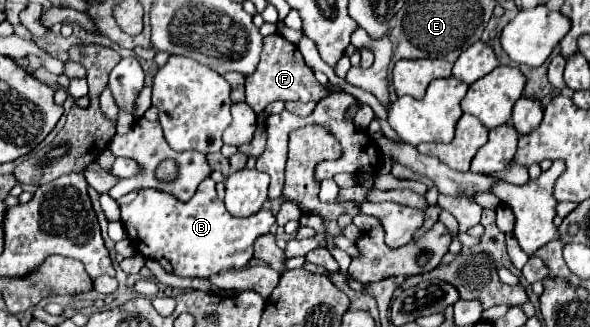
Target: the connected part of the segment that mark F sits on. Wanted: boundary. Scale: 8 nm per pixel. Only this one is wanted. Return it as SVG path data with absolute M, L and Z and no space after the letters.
M281 34L265 36L263 44L265 46L263 46L263 52L261 52L261 62L259 62L255 74L247 76L247 82L245 82L247 104L253 108L255 114L261 114L275 100L283 100L283 102L287 102L287 100L319 102L321 98L331 94L331 90L327 86L323 86L315 80L313 70L305 64L305 60L303 60L303 56L301 56L301 52L297 50L295 44L285 40Z

